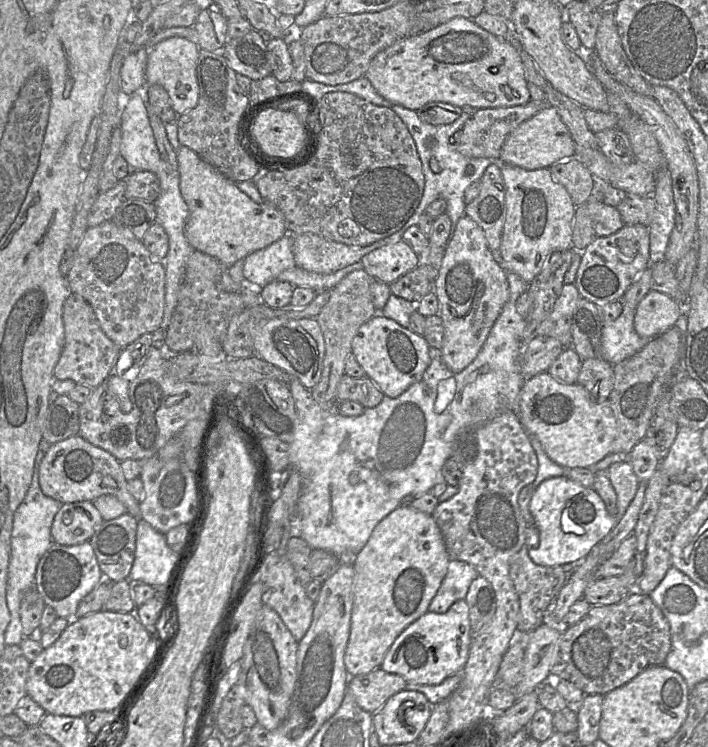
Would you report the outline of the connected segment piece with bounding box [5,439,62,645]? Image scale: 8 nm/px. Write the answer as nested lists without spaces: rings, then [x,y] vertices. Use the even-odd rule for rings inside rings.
[[[41,440],[35,457],[33,476],[30,487],[13,517],[10,542],[10,559],[7,573],[6,600],[11,613],[11,620],[5,632],[6,645],[19,645],[24,639],[20,617],[20,603],[23,592],[35,585],[36,568],[39,560],[52,544],[51,526],[62,503],[42,493],[39,485],[39,465],[51,444]]]

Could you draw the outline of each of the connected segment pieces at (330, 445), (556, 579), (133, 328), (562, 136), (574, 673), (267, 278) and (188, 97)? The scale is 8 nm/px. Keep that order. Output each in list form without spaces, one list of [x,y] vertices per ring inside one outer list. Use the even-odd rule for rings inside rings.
[[[509,281],[508,284],[510,293],[509,299],[503,306],[500,315],[492,326],[481,350],[469,366],[467,366],[459,373],[453,373],[442,363],[437,353],[433,353],[432,361],[420,380],[412,384],[404,393],[396,398],[384,396],[383,400],[376,407],[365,408],[364,412],[359,416],[343,416],[337,411],[337,406],[335,409],[322,409],[320,405],[313,399],[312,391],[307,389],[298,378],[292,376],[291,380],[289,381],[288,389],[290,390],[295,403],[297,420],[296,431],[292,442],[289,444],[289,468],[295,469],[301,475],[301,489],[300,496],[296,503],[294,532],[299,534],[299,536],[304,539],[312,549],[320,549],[333,553],[340,559],[340,565],[342,563],[352,564],[352,560],[354,559],[355,555],[365,546],[376,525],[398,506],[402,505],[403,499],[405,497],[409,495],[427,493],[434,485],[445,482],[442,475],[442,466],[446,460],[451,457],[452,446],[455,437],[463,430],[475,429],[479,426],[459,426],[457,425],[456,419],[454,419],[454,424],[452,424],[453,418],[450,417],[446,420],[446,424],[440,424],[439,421],[444,420],[444,415],[440,414],[442,414],[449,406],[449,404],[452,403],[456,393],[456,388],[459,388],[460,393],[460,384],[463,384],[464,391],[464,387],[466,385],[474,383],[475,377],[479,370],[485,368],[486,365],[491,366],[493,363],[498,363],[498,361],[502,359],[502,345],[506,344],[507,340],[518,339],[519,337],[522,337],[526,328],[526,322],[523,317],[519,313],[518,315],[515,314],[516,301],[511,301],[513,292],[511,289],[511,283]]]
[[[525,543],[521,549],[511,557],[509,576],[519,597],[520,611],[517,629],[531,633],[544,623],[544,617],[552,608],[561,589],[568,580],[568,574],[562,566],[540,566],[529,557],[529,547]]]
[[[112,220],[87,228],[66,278],[71,291],[91,305],[103,332],[119,348],[161,327],[165,308],[164,260],[156,261],[141,240]]]
[[[547,105],[530,119],[522,122],[506,138],[498,161],[526,170],[549,168],[553,164],[575,156],[575,142],[556,109]]]
[[[630,593],[616,604],[592,605],[584,618],[563,631],[551,674],[571,682],[585,695],[604,696],[628,683],[646,668],[663,665],[670,650],[670,626],[660,608],[649,595]]]
[[[287,233],[266,248],[248,255],[244,259],[244,278],[251,283],[264,287],[276,280],[283,271],[296,266],[292,240],[293,238]]]
[[[183,37],[167,38],[149,50],[146,66],[146,84],[161,85],[168,93],[173,110],[179,114],[192,110],[199,100],[197,61],[199,46]]]

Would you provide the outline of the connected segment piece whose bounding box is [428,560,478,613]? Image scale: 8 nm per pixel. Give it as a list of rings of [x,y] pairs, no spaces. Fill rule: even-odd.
[[[450,560],[446,575],[428,607],[429,612],[445,613],[454,602],[465,599],[470,584],[477,576],[477,571],[468,563],[459,560]]]

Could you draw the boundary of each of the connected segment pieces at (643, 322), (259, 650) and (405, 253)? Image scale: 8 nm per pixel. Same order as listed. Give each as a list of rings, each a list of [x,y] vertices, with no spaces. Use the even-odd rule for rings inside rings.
[[[650,291],[637,305],[634,328],[641,337],[655,338],[684,319],[684,307],[667,294]]]
[[[267,605],[258,612],[240,661],[238,684],[244,686],[245,702],[251,706],[257,721],[268,730],[276,729],[285,719],[297,678],[298,641],[279,614]]]
[[[402,239],[373,250],[366,254],[361,262],[370,276],[391,284],[418,267],[421,264],[421,257]]]

